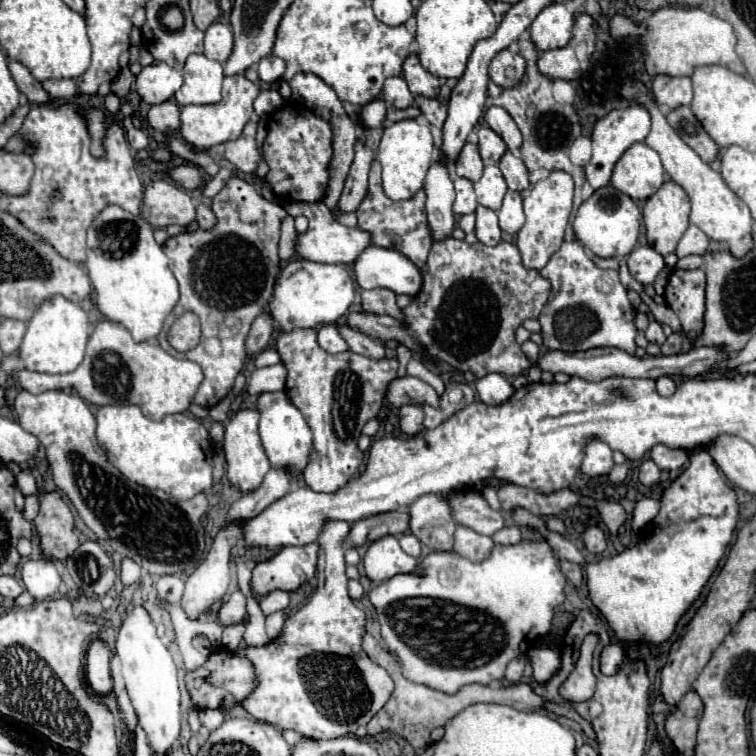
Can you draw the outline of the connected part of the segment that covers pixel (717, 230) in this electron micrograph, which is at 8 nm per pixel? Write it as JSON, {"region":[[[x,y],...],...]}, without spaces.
{"region":[[[625,81],[625,85],[621,87],[621,97],[629,99],[635,97],[637,103],[645,105],[651,113],[651,133],[647,135],[645,143],[655,149],[663,161],[663,167],[667,171],[667,175],[679,183],[685,193],[691,199],[691,215],[689,221],[693,225],[697,225],[709,239],[713,241],[723,241],[729,245],[729,251],[735,257],[743,257],[747,251],[751,251],[755,247],[753,235],[751,235],[751,227],[753,227],[753,219],[751,219],[751,211],[749,207],[725,185],[721,173],[717,173],[715,169],[711,169],[709,163],[705,163],[689,145],[685,145],[679,135],[669,127],[667,119],[659,113],[655,101],[651,97],[647,97],[647,89],[645,85],[637,83],[637,81]]]}

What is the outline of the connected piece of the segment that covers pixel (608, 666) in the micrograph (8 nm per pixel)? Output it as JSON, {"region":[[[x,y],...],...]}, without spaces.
{"region":[[[611,643],[611,645],[605,647],[603,653],[601,653],[601,671],[603,671],[605,675],[617,673],[617,669],[619,669],[621,663],[623,663],[623,657],[625,657],[623,645],[621,645],[621,643]]]}

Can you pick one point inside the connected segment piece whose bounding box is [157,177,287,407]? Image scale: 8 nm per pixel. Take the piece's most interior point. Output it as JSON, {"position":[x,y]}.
{"position":[226,276]}

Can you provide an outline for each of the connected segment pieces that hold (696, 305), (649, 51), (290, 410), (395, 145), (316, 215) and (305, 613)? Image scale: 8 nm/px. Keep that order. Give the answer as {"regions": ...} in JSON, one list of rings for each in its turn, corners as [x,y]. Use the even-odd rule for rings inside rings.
{"regions":[[[[703,269],[673,271],[665,287],[665,301],[681,319],[681,327],[689,337],[703,329],[705,313],[705,273]]],[[[663,7],[651,13],[643,23],[635,25],[629,17],[617,15],[611,19],[611,35],[615,39],[625,35],[639,35],[645,49],[645,67],[649,75],[693,75],[695,67],[701,65],[721,65],[729,71],[745,75],[745,67],[735,53],[735,33],[733,27],[703,11],[703,9],[683,9],[683,7]]],[[[273,391],[273,393],[261,393],[257,397],[257,411],[259,411],[259,435],[261,443],[265,447],[265,453],[273,467],[287,469],[291,473],[299,473],[305,469],[309,455],[311,455],[311,431],[301,415],[301,411],[287,399],[285,391]]],[[[403,119],[403,121],[397,121],[389,127],[385,127],[379,149],[377,149],[377,161],[383,167],[385,195],[393,201],[411,199],[423,187],[427,167],[431,167],[433,159],[435,159],[433,135],[427,125],[419,125],[415,119]]],[[[323,201],[301,203],[301,215],[305,215],[309,219],[309,229],[305,233],[299,233],[299,251],[295,251],[297,257],[309,259],[309,261],[319,261],[319,263],[351,265],[357,259],[357,255],[371,243],[369,233],[339,225],[333,219],[333,213],[323,205]]],[[[327,521],[319,533],[317,591],[311,601],[295,615],[285,619],[283,633],[263,645],[239,649],[257,671],[259,685],[243,701],[243,709],[255,719],[293,729],[311,739],[335,739],[353,735],[357,727],[367,725],[371,717],[387,703],[393,693],[393,679],[375,665],[361,649],[365,631],[365,613],[355,607],[347,595],[345,575],[345,537],[351,525],[347,521]]]]}

